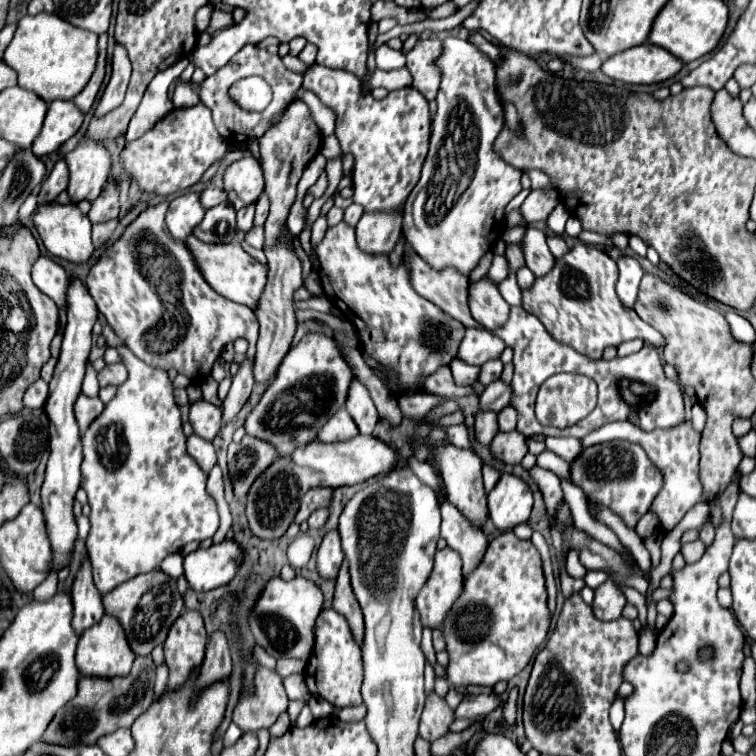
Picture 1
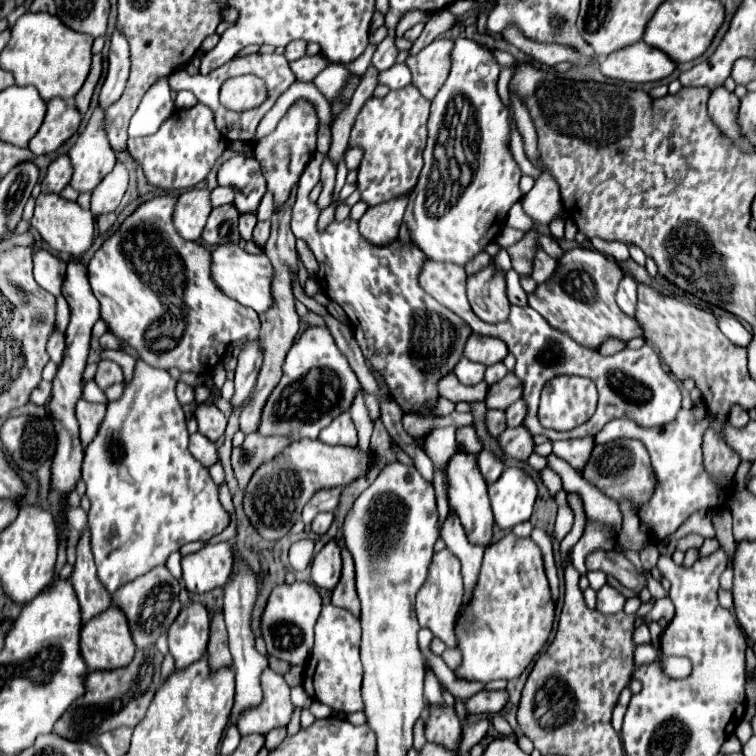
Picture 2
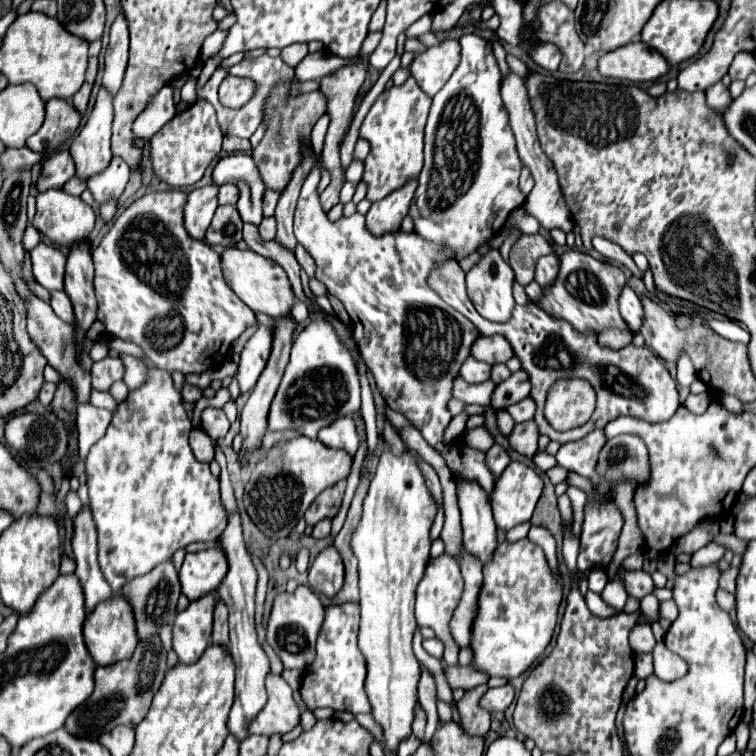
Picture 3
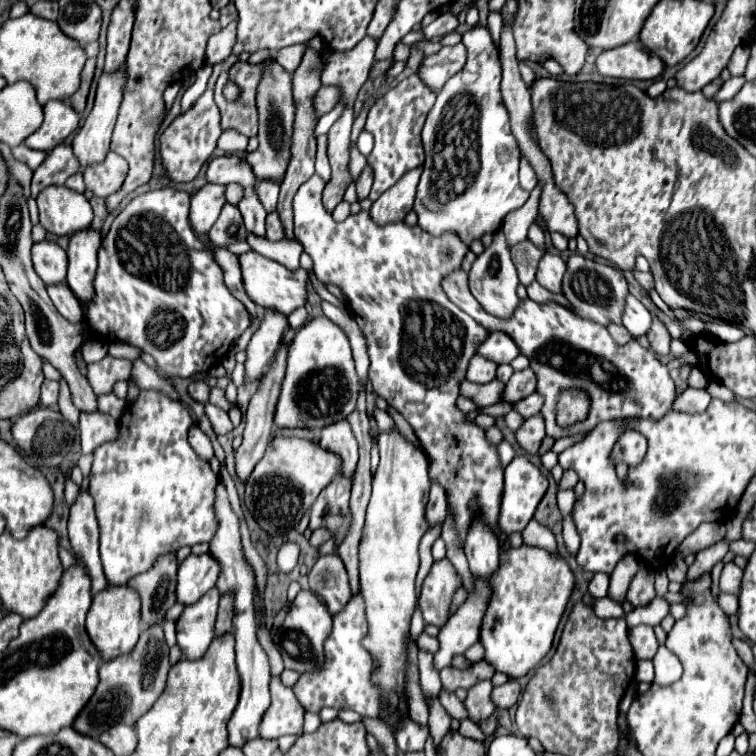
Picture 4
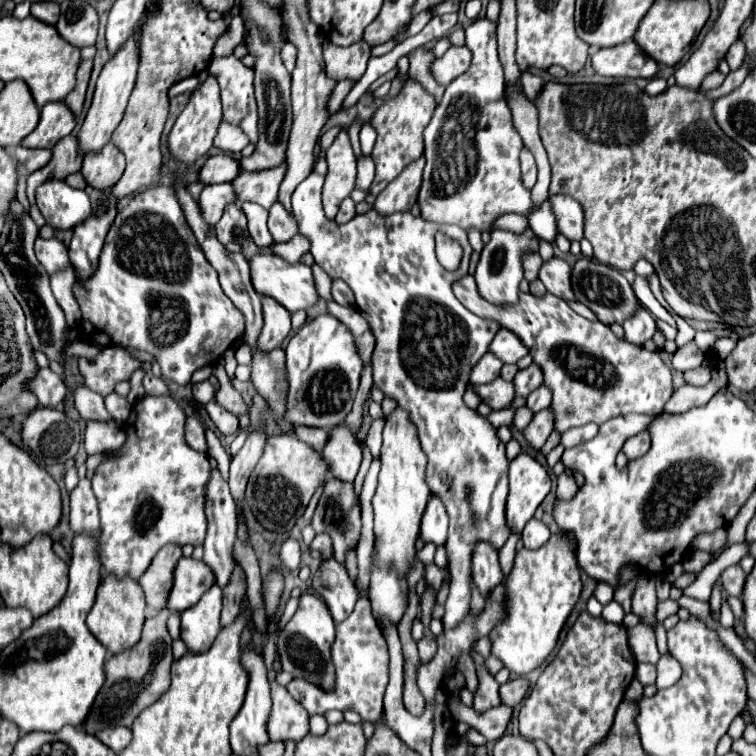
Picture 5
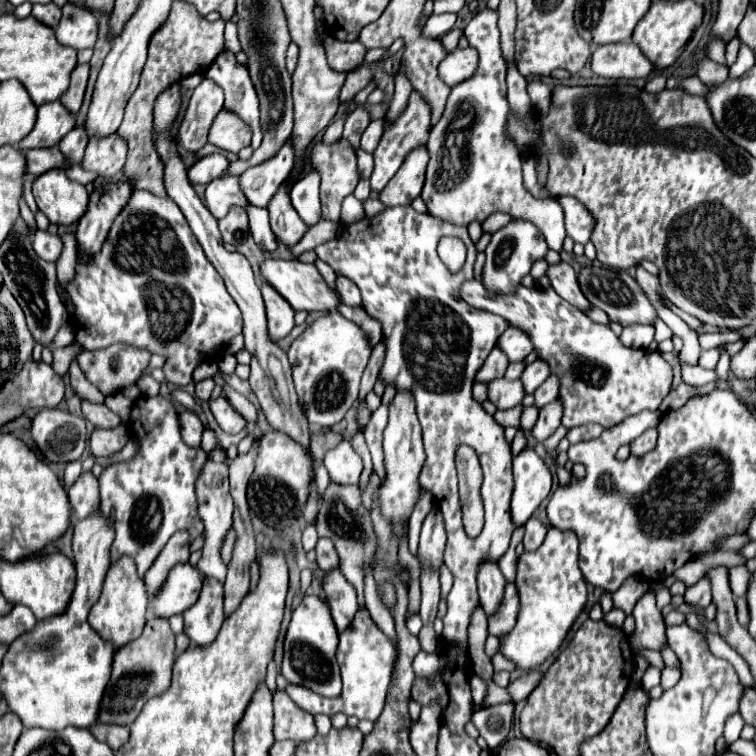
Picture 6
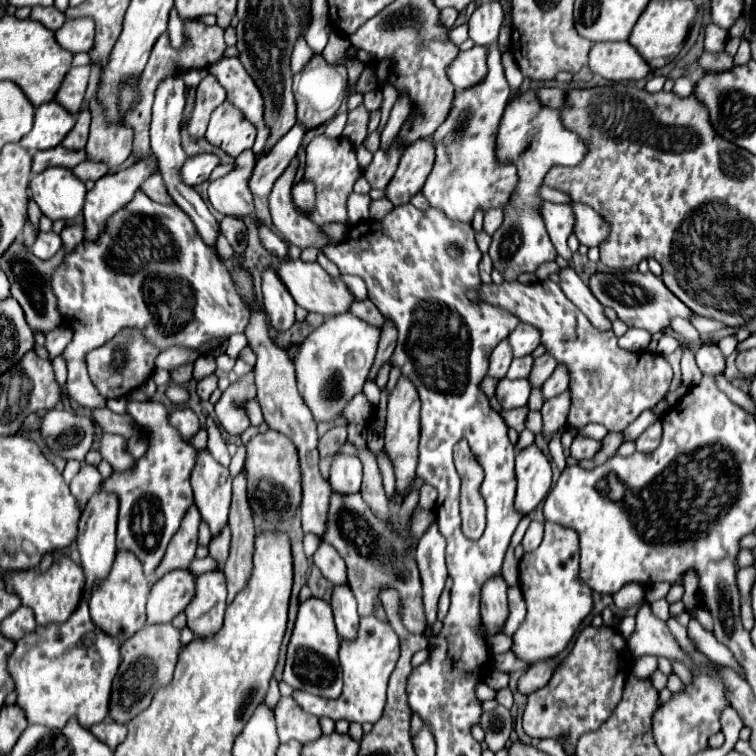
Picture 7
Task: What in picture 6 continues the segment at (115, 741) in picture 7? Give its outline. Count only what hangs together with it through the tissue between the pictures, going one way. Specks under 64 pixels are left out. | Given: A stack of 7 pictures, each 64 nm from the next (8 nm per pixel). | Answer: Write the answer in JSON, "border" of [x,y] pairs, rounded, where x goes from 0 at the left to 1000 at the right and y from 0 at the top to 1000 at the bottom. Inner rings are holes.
{"border":[[[124,958],[124,960],[119,963],[119,968],[122,968],[130,979],[140,981],[151,995],[153,995],[153,992],[169,979],[169,974],[172,974],[169,960],[156,960],[156,958]]]}

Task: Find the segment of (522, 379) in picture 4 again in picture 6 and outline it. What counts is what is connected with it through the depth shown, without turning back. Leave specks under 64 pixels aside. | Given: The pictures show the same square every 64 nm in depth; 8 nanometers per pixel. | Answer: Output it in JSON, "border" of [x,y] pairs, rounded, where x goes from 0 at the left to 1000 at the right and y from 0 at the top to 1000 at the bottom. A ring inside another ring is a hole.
{"border":[[[712,474],[704,481],[698,481],[690,500],[688,500],[696,513],[696,521],[704,521],[725,497],[728,497],[728,487],[725,487],[725,481],[720,481],[720,476]]]}

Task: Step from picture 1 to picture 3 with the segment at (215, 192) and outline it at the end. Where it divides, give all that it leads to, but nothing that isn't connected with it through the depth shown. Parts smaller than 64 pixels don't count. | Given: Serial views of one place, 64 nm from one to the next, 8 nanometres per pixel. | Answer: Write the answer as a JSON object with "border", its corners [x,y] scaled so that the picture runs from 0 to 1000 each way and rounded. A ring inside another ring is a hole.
{"border":[[[310,243],[291,246],[291,257],[288,257],[291,270],[312,270],[312,265],[315,265],[315,249]]]}

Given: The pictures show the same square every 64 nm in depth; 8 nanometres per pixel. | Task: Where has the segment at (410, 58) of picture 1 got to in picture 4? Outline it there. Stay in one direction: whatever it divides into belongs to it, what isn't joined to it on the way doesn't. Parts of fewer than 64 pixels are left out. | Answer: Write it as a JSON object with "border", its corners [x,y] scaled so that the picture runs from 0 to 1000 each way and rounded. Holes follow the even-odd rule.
{"border":[[[614,58],[587,61],[579,71],[563,74],[553,90],[556,106],[569,119],[582,119],[593,103],[598,103],[616,85],[616,63]]]}

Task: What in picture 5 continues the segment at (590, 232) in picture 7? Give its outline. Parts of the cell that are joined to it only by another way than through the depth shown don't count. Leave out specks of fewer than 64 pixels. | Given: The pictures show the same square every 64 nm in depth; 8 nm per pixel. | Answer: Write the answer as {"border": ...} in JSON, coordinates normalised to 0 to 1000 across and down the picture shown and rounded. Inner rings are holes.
{"border":[[[735,257],[728,259],[733,283],[738,288],[738,302],[741,307],[751,315],[751,317],[770,317],[772,315],[772,280],[767,275],[767,270],[762,265],[757,265],[757,259],[746,259],[746,257]]]}

